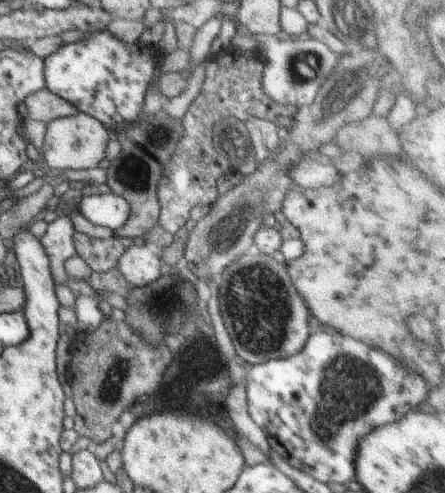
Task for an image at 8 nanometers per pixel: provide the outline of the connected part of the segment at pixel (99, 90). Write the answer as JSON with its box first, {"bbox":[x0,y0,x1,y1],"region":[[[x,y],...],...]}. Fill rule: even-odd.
{"bbox":[44,30,158,128],"region":[[[106,30],[85,34],[80,43],[66,43],[56,53],[44,59],[45,88],[66,100],[80,113],[96,118],[107,128],[116,123],[130,125],[143,112],[149,84],[158,68],[153,50],[140,44],[123,44]]]}

